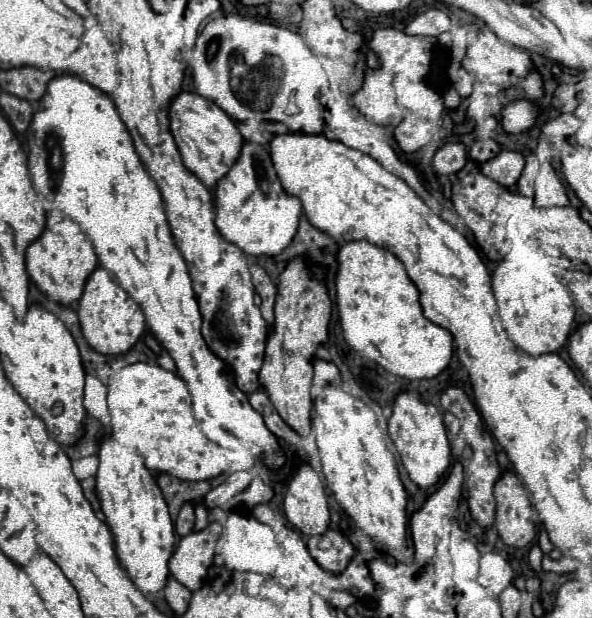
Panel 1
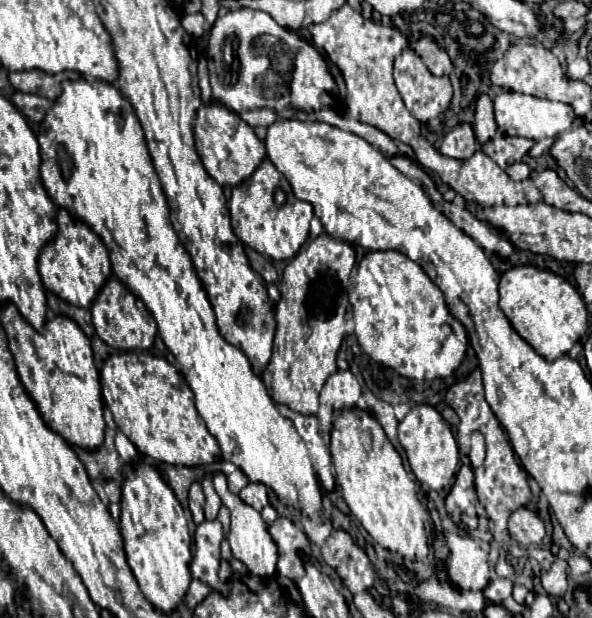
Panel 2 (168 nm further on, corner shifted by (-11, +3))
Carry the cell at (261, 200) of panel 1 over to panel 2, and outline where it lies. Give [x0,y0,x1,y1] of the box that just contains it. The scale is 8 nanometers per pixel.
[228,160,314,260]

